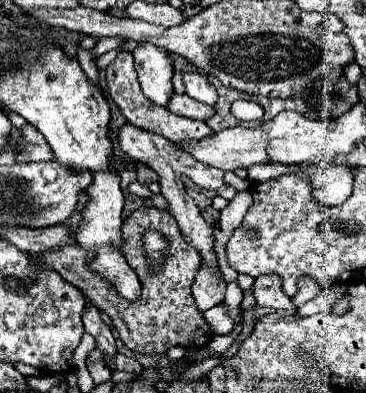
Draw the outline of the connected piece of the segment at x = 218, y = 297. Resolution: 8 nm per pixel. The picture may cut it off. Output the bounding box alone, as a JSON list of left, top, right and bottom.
[193,267,225,311]

